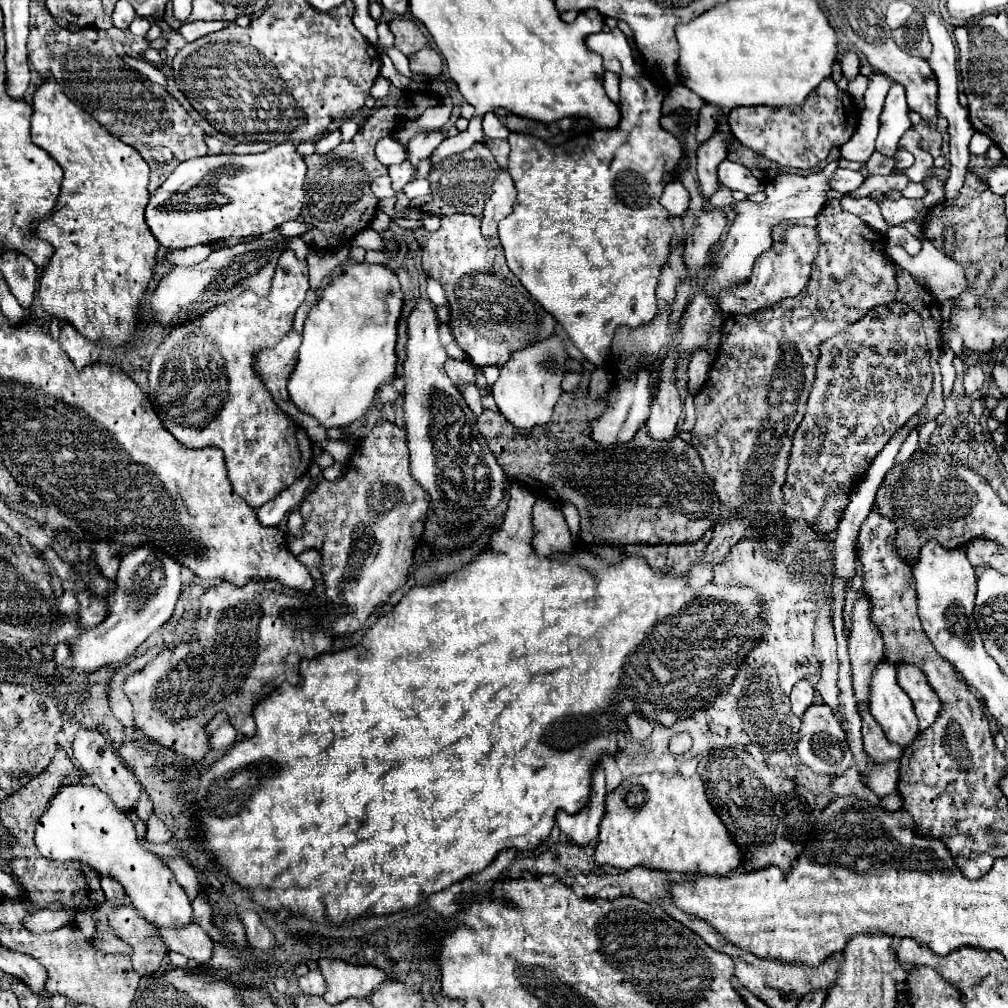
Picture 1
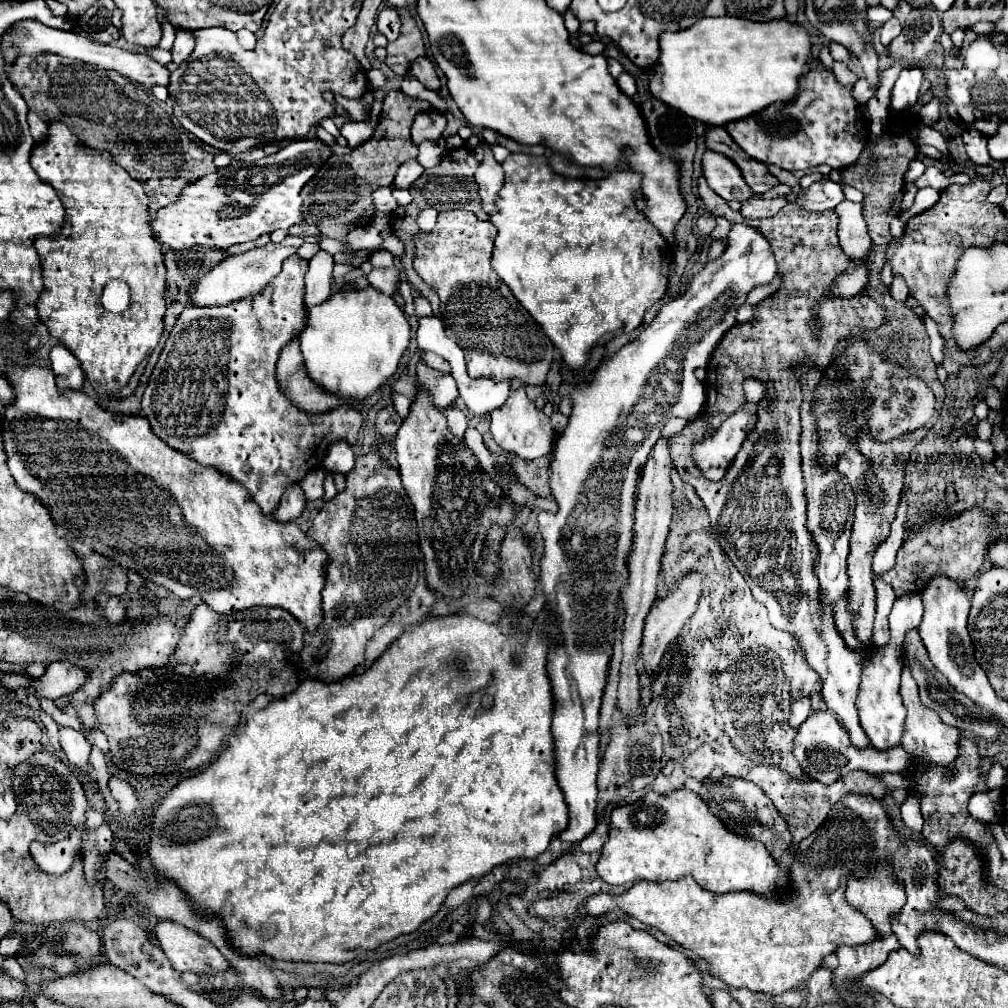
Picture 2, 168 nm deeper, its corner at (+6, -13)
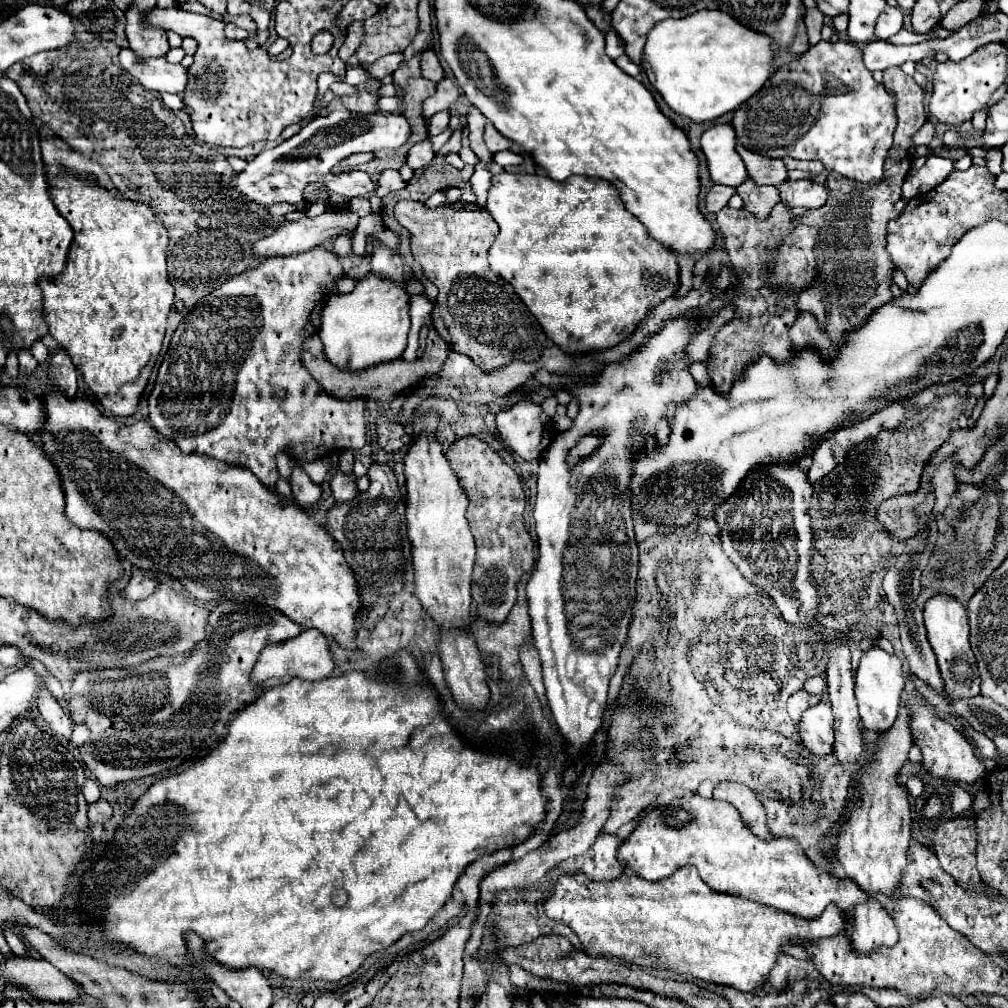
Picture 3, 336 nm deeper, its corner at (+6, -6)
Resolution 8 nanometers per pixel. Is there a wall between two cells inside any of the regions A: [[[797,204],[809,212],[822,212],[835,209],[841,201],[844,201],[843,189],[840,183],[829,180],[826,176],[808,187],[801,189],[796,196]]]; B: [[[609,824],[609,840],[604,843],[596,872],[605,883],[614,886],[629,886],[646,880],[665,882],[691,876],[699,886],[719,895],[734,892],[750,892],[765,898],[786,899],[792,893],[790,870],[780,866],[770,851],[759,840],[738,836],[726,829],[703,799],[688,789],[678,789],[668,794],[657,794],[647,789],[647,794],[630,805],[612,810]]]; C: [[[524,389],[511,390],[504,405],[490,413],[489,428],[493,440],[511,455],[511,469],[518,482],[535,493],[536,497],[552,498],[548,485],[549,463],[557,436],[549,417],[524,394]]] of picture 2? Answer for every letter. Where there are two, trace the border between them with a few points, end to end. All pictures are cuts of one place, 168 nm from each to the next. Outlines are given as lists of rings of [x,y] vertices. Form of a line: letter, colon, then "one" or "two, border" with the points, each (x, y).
A: one
B: one
C: two, border (550, 454), (548, 453), (535, 459), (511, 455)

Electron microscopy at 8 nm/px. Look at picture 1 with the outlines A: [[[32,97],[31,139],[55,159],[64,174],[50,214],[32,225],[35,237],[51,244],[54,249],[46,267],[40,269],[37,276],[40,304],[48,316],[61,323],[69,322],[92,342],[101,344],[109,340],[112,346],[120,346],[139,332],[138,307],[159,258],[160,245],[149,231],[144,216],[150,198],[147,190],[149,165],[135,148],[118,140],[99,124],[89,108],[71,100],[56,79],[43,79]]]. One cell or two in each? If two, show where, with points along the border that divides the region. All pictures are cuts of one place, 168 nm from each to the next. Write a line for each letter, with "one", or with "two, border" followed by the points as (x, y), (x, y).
A: one

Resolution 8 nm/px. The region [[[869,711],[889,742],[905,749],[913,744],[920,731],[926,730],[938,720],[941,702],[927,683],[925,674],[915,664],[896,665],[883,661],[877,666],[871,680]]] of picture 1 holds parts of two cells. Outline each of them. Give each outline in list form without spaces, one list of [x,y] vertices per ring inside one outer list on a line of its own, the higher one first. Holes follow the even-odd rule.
[[[883,661],[882,664],[877,666],[871,680],[871,696],[868,707],[871,716],[877,721],[879,727],[883,729],[883,733],[885,733],[885,737],[889,742],[897,744],[902,749],[908,748],[913,744],[913,741],[920,733],[918,719],[909,696],[897,684],[896,665]]]
[[[896,664],[896,678],[897,684],[907,693],[914,706],[919,730],[926,730],[938,720],[941,702],[937,694],[915,664]]]

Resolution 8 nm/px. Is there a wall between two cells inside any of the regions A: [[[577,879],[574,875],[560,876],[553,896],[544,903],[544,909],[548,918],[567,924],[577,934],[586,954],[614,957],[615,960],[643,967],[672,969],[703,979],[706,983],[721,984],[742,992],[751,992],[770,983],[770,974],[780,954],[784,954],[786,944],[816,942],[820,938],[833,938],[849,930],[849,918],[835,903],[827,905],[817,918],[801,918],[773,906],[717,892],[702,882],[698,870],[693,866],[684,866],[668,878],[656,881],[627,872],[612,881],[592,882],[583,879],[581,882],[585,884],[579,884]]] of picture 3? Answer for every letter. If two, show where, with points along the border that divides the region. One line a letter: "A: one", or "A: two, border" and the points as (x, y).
A: one

